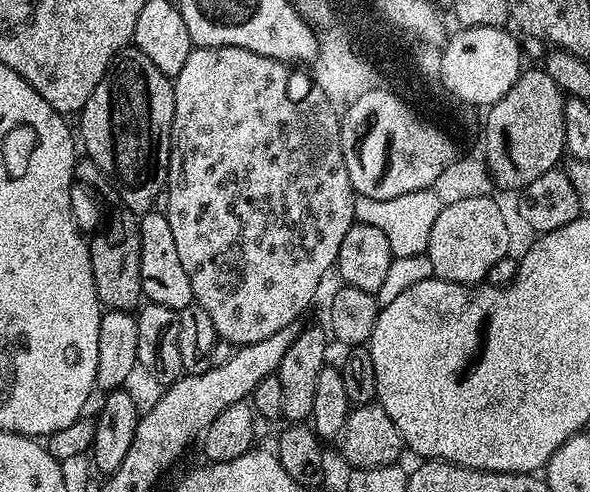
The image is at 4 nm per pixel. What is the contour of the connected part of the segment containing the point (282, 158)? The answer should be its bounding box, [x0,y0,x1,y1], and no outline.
[164,46,356,346]

